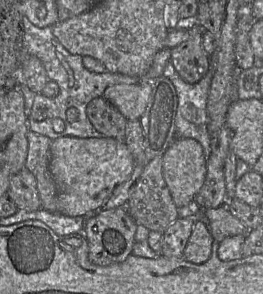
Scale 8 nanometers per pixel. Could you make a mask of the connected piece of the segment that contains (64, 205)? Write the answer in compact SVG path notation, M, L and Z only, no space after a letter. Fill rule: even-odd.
M64 136L52 141L49 153L49 170L57 186L57 213L71 217L103 209L114 190L130 179L135 166L124 141L114 138Z

